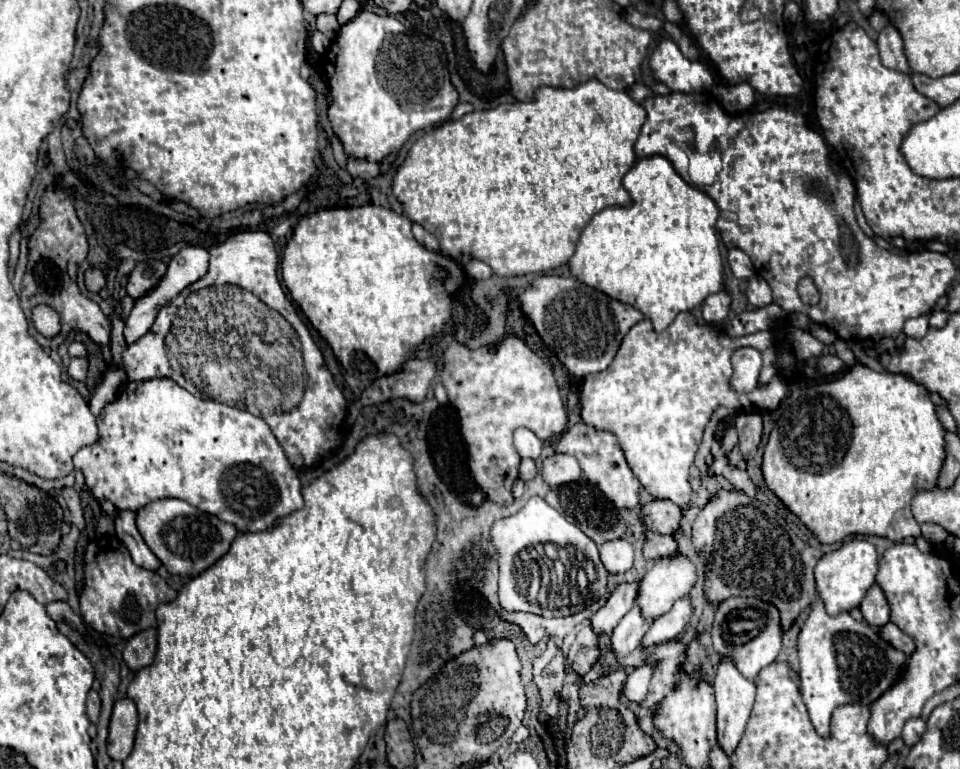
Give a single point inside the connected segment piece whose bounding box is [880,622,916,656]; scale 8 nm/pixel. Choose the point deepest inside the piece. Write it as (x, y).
(891, 632)

